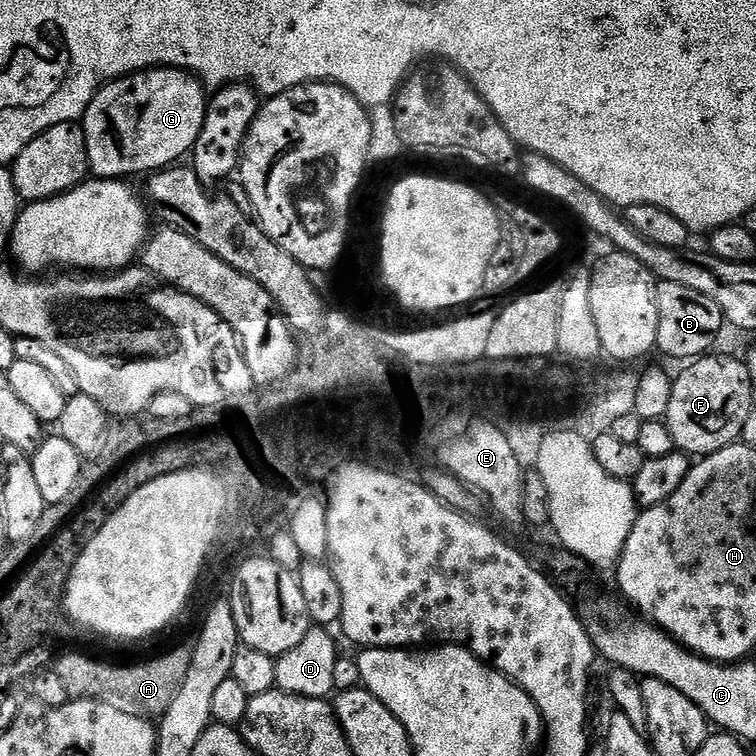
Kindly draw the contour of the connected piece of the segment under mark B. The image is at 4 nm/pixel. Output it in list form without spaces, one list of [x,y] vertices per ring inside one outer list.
[[[659,282],[656,285],[658,298],[658,338],[656,348],[664,356],[672,360],[691,362],[713,351],[712,343],[726,328],[724,311],[714,298],[706,298],[706,294],[698,294],[698,290],[689,290],[675,282]]]

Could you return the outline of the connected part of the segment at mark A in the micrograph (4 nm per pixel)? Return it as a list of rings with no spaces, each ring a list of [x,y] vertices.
[[[191,643],[180,644],[165,656],[156,656],[145,664],[128,664],[125,668],[120,664],[103,664],[80,652],[68,652],[57,658],[54,671],[62,686],[66,686],[66,694],[73,700],[101,700],[114,706],[114,710],[122,710],[122,714],[159,718],[170,702],[174,702],[174,694],[178,694],[186,678],[186,670],[190,670],[192,650]]]

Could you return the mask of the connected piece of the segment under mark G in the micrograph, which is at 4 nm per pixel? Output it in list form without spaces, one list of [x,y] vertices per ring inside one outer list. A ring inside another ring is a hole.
[[[145,68],[142,72],[132,72],[103,84],[84,111],[82,121],[91,175],[96,178],[132,178],[128,176],[136,176],[139,172],[151,174],[183,161],[180,159],[191,153],[198,142],[198,134],[202,134],[207,109],[208,96],[203,83],[182,68]]]

